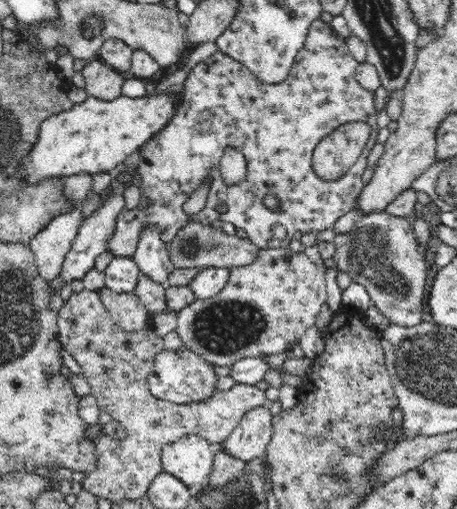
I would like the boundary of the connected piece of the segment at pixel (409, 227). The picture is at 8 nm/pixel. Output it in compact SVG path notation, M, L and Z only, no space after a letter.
M371 213L357 219L351 233L335 235L335 263L339 271L353 277L367 289L371 305L397 327L423 323L423 291L427 287L427 259L415 237L413 221L385 213Z

